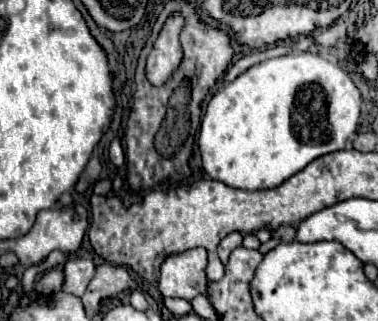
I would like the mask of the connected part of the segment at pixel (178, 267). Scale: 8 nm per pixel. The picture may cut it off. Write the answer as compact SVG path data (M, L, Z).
M192 248L176 256L168 256L162 264L162 274L158 280L160 292L164 298L196 298L198 294L206 294L208 290L208 278L206 278L206 266L208 266L208 256L204 248Z

